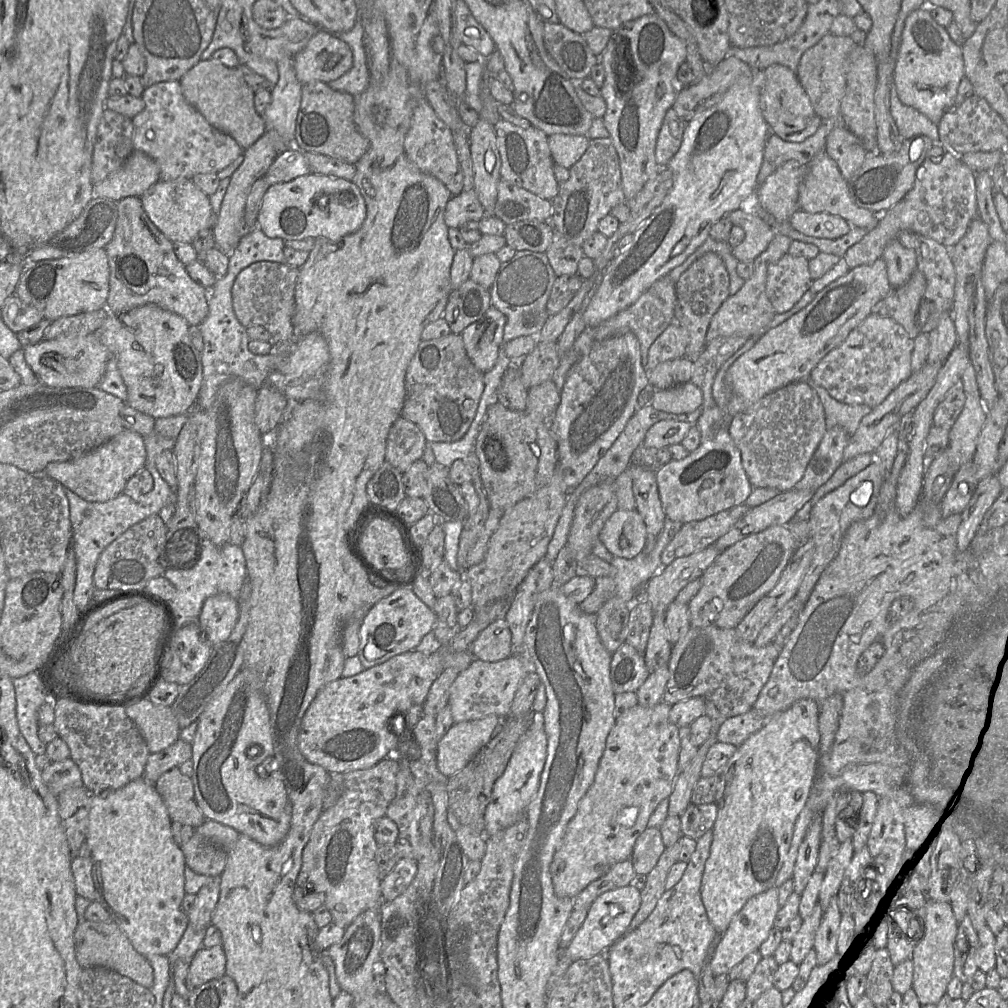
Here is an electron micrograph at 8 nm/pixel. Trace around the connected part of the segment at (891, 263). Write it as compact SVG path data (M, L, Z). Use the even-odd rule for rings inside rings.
M898 239L892 240L882 256L892 288L903 286L917 270L916 251L904 247Z

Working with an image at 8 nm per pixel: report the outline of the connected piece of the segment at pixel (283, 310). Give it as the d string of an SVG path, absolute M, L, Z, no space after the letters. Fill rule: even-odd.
M260 261L240 272L232 288L235 315L245 327L262 326L271 334L271 344L294 338L292 316L299 269L286 263Z

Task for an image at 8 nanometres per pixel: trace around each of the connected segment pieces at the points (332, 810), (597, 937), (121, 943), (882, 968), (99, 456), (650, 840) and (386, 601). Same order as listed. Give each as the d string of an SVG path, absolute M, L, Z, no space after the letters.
M392 756L386 757L374 766L366 769L349 771L344 774L344 786L341 796L329 808L324 809L315 822L310 838L302 853L302 865L296 883L299 887L309 885L325 894L325 906L332 915L333 922L347 928L356 917L371 908L380 908L382 898L381 883L376 851L378 844L375 839L376 822L386 816L388 806L396 796L396 776L399 760Z
M631 885L604 892L591 904L579 930L571 942L564 947L565 954L574 961L588 959L597 954L604 953L624 935L639 906L640 890Z
M84 920L77 924L74 932L76 960L81 968L101 966L126 976L143 987L153 985L153 969L146 957L138 953L119 926L111 922Z
M879 951L868 978L868 998L875 1006L886 1006L894 992L892 985L894 969L889 951Z
M124 429L105 444L69 461L51 462L44 473L89 502L106 502L123 493L128 480L145 468L144 437Z
M647 827L635 841L630 856L635 873L647 875L665 848L660 828Z
M412 587L396 589L377 602L366 614L360 628L358 656L365 669L414 650L426 634L433 631L436 615L413 591Z

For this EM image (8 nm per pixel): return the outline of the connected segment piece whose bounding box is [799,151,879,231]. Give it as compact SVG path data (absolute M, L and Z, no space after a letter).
M823 151L808 164L807 173L799 186L800 209L810 213L825 212L844 218L851 226L872 230L879 222L879 214L859 207L851 198L847 180L842 176L836 162Z

